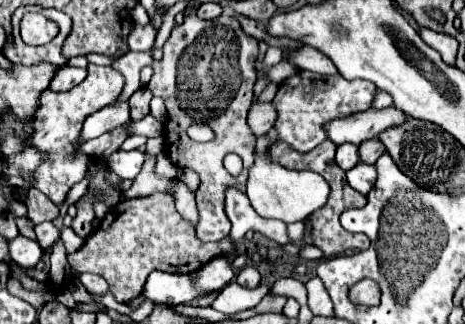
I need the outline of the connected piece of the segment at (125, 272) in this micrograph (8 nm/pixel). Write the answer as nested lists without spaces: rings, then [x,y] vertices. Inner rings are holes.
[[[159,191],[141,199],[125,199],[119,201],[115,207],[111,207],[109,213],[103,217],[103,221],[99,223],[99,227],[87,237],[83,247],[71,255],[71,267],[77,273],[101,275],[109,283],[113,297],[119,303],[129,303],[131,299],[141,295],[143,283],[153,269],[161,269],[169,273],[193,273],[199,267],[203,267],[209,259],[217,255],[227,255],[231,251],[233,251],[233,243],[229,243],[229,237],[219,243],[201,243],[195,237],[195,229],[187,221],[183,221],[181,215],[177,213],[173,205],[173,195],[169,191]]]

